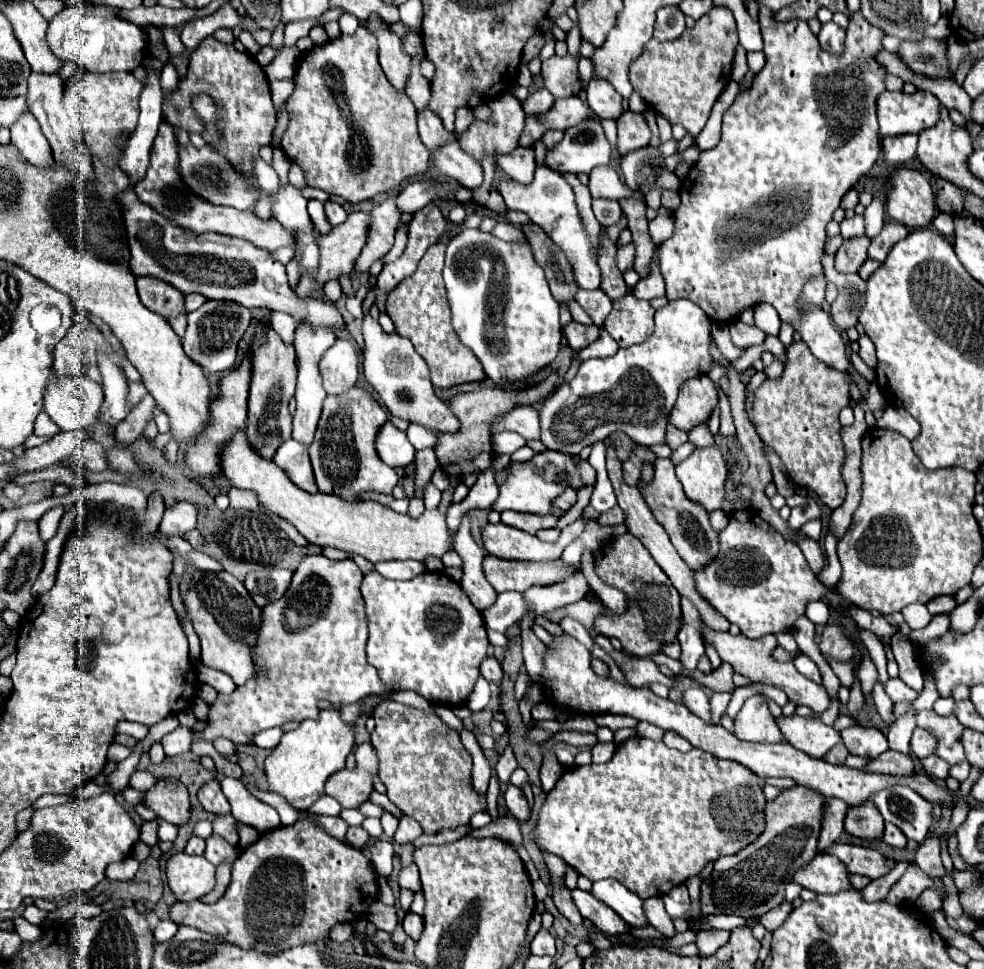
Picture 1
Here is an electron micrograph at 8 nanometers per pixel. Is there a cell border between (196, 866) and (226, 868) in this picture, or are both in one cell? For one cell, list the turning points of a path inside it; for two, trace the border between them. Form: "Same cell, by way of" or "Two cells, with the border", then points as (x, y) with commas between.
Two cells, with the border (200, 900), (200, 898), (204, 897), (206, 894), (210, 893), (215, 888), (215, 884), (217, 882), (217, 867)

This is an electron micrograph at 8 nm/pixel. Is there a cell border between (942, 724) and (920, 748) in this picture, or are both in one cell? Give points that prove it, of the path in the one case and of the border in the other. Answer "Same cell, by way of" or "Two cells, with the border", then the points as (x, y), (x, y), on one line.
Two cells, with the border (917, 726), (921, 727), (922, 729), (926, 729), (926, 731), (929, 731), (937, 739), (937, 749), (935, 754)

